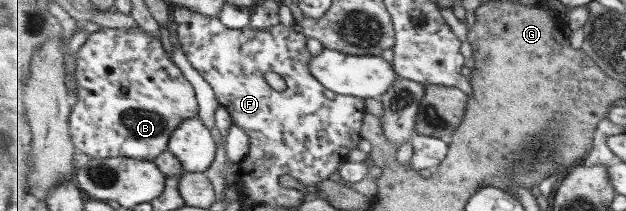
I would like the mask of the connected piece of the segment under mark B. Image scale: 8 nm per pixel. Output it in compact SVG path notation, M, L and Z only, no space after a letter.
M131 27L131 29L125 30L101 28L96 32L90 33L89 39L85 41L85 45L79 49L79 53L77 54L75 75L77 75L77 101L73 102L70 116L71 137L73 138L77 151L85 153L90 159L130 157L155 161L159 155L170 149L170 139L175 133L175 130L179 129L179 126L183 125L187 119L193 119L200 114L200 105L194 85L187 79L186 75L183 75L182 68L174 62L174 59L167 56L165 47L163 47L160 39L155 38L140 27Z

